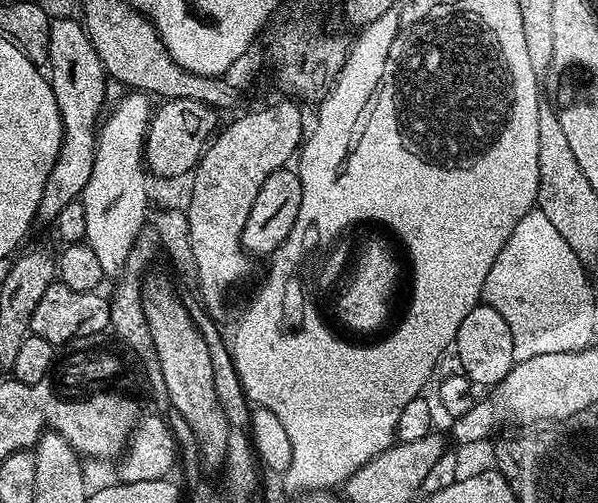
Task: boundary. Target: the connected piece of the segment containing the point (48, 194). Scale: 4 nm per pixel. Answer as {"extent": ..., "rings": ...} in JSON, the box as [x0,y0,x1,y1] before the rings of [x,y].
{"extent":[37,17,105,211],"rings":[[[73,17],[59,18],[50,24],[47,76],[49,85],[53,88],[55,103],[61,112],[61,150],[43,187],[45,205],[39,205],[37,209],[63,211],[67,203],[82,196],[83,183],[91,178],[99,132],[97,116],[105,105],[105,67],[80,20]]]}

